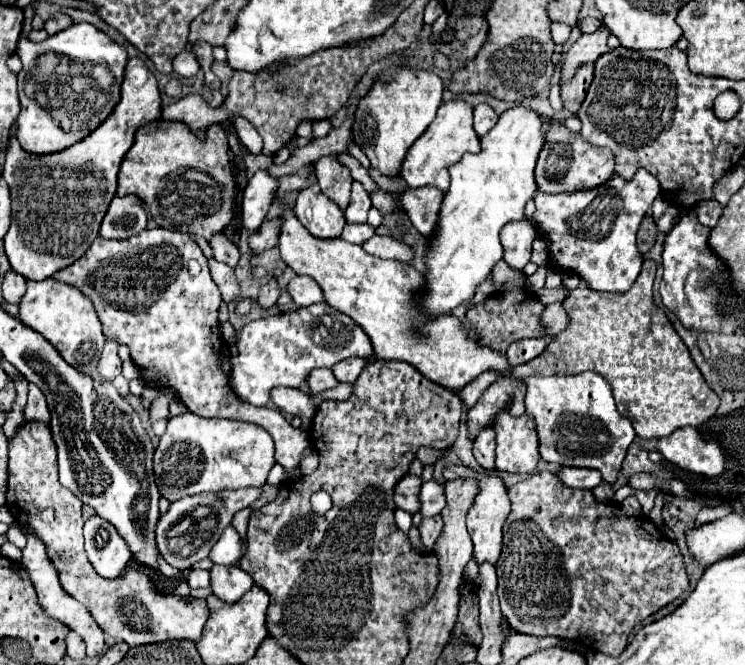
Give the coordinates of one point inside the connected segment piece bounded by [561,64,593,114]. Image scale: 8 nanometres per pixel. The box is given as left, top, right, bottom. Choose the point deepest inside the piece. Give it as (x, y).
(573, 93)

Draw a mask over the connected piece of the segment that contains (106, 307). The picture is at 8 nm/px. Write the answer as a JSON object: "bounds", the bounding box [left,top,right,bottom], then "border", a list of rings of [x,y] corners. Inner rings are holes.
{"bounds":[53,228,309,478],"border":[[[167,228],[143,230],[141,234],[131,236],[127,240],[105,240],[97,236],[89,246],[89,250],[77,262],[73,262],[73,266],[67,266],[65,270],[57,272],[53,278],[69,286],[75,286],[93,302],[103,324],[103,334],[107,338],[119,338],[121,344],[129,346],[131,358],[135,364],[139,364],[145,370],[147,382],[159,384],[161,388],[169,386],[187,404],[187,408],[199,416],[231,418],[231,420],[243,420],[263,426],[275,440],[275,460],[287,470],[291,478],[301,478],[299,462],[303,450],[309,446],[309,438],[299,428],[293,428],[279,410],[267,406],[265,408],[249,406],[249,402],[239,400],[229,388],[231,362],[229,362],[229,354],[223,354],[225,344],[219,336],[219,320],[217,320],[221,294],[209,274],[207,258],[197,246],[193,236]],[[191,258],[195,258],[201,264],[201,272],[197,276],[189,276],[187,272],[187,262]]]}

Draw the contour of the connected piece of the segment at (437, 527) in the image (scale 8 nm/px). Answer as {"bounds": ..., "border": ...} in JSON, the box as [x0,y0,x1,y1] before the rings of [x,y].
{"bounds":[419,516,443,550],"border":[[[441,516],[439,518],[425,518],[419,526],[419,532],[421,532],[421,542],[423,546],[429,550],[433,548],[438,536],[441,534],[443,528],[443,520]]]}

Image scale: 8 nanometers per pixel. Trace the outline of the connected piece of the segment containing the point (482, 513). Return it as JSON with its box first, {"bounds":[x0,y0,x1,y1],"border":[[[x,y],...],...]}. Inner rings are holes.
{"bounds":[443,464,509,562],"border":[[[449,464],[443,470],[443,476],[447,480],[455,480],[455,478],[475,478],[479,492],[475,496],[473,506],[467,512],[467,530],[471,534],[473,540],[473,550],[475,550],[475,560],[481,562],[497,562],[499,554],[501,554],[501,538],[503,538],[503,524],[505,518],[509,516],[509,496],[507,496],[507,486],[503,484],[503,480],[495,474],[487,474],[487,472],[475,472],[467,466],[457,466],[457,464]]]}

